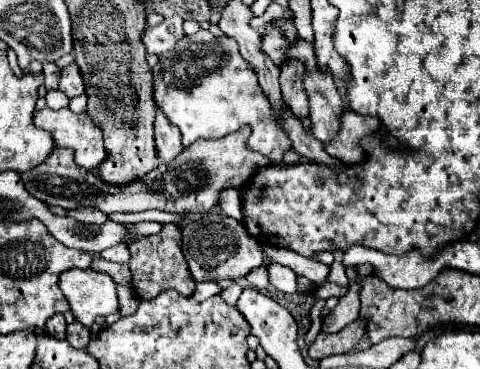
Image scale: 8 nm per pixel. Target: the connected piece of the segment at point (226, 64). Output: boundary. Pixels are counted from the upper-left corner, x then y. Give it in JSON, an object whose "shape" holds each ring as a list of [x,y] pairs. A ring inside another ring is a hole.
{"shape":[[[209,31],[183,37],[153,67],[153,97],[169,121],[181,129],[183,147],[189,147],[197,139],[225,137],[231,131],[251,127],[247,147],[265,155],[271,165],[281,165],[283,153],[291,149],[291,139],[277,121],[255,69],[241,57],[233,37],[215,37]]]}

